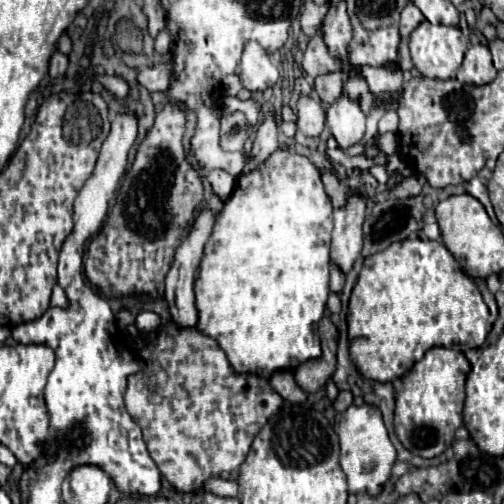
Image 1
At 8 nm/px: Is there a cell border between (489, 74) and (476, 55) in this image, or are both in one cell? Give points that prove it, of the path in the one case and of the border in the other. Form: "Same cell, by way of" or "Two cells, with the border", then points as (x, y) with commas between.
Same cell, by way of (485, 64)

